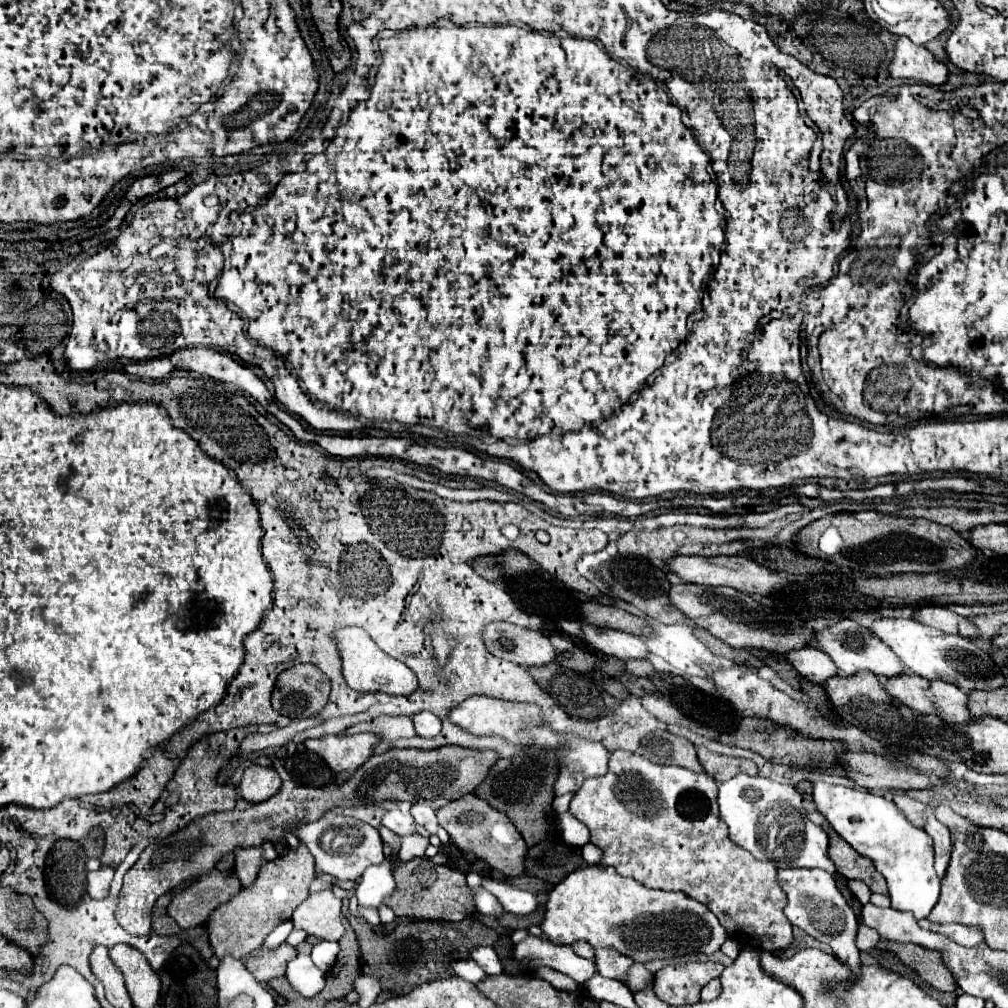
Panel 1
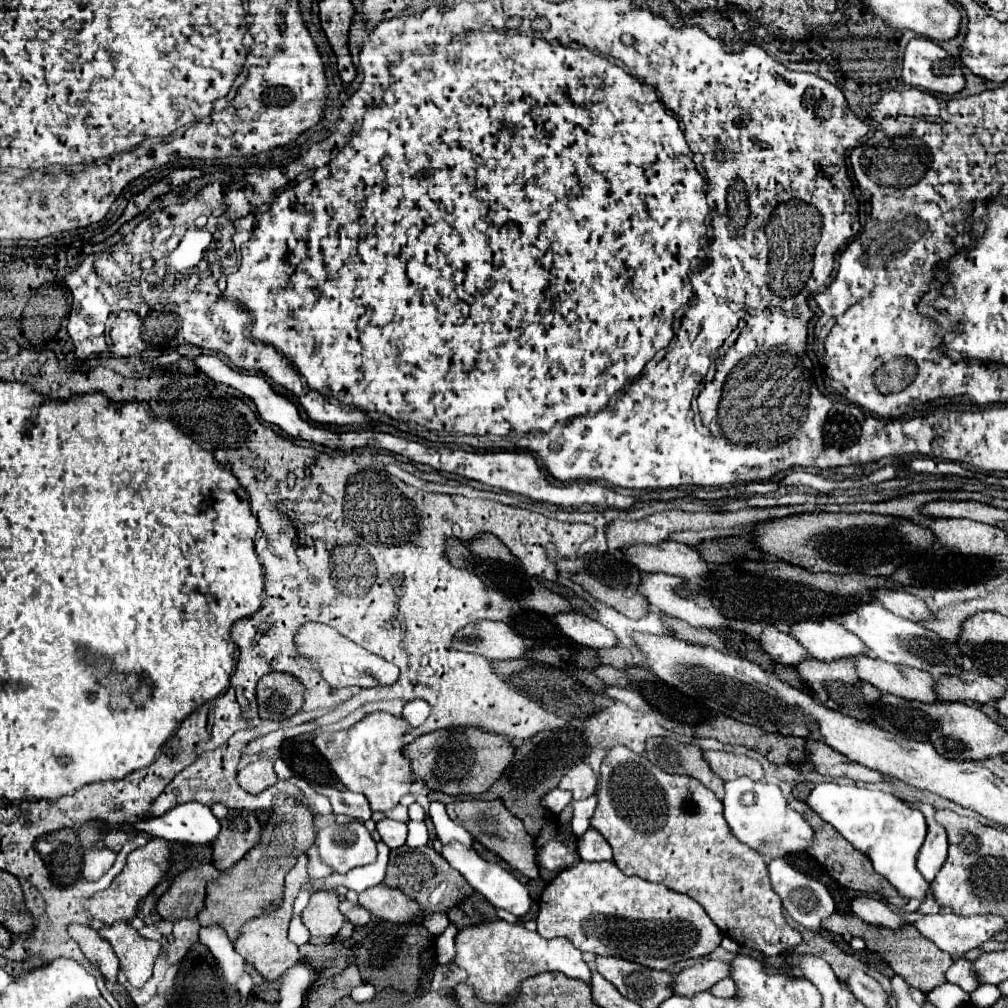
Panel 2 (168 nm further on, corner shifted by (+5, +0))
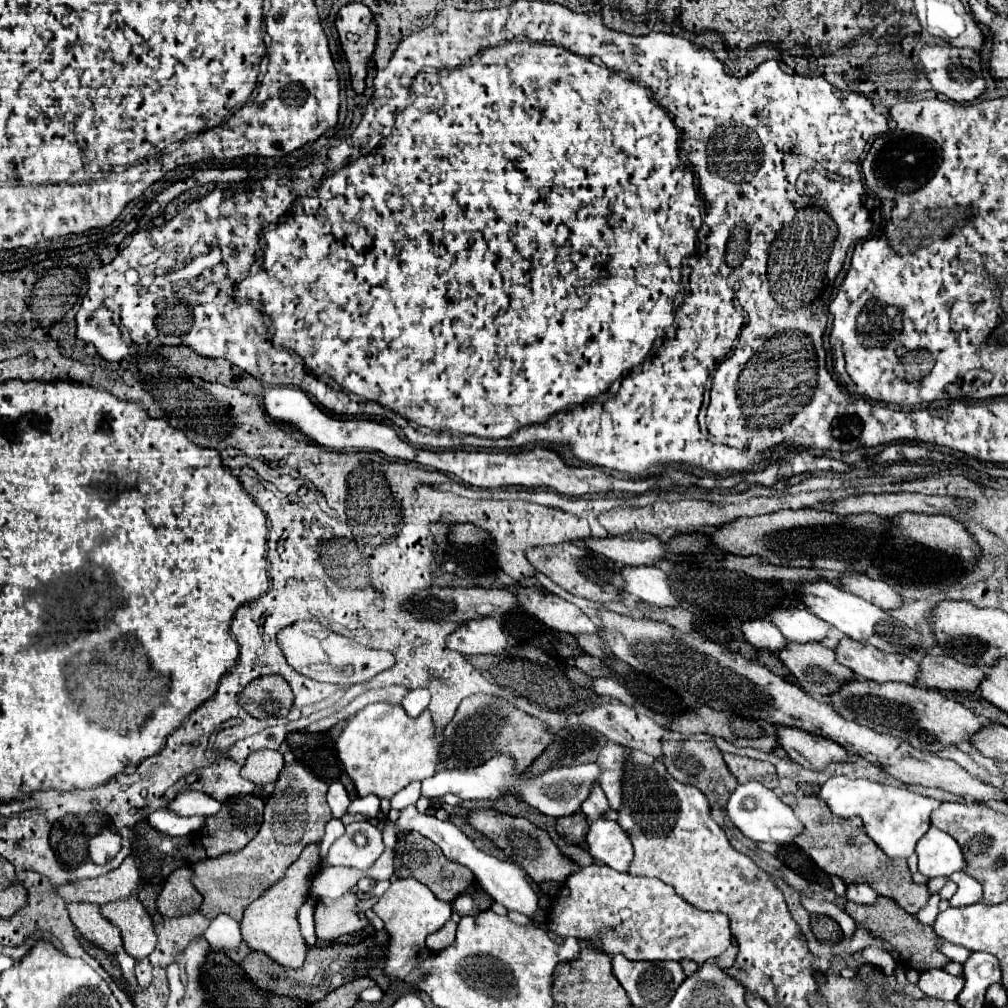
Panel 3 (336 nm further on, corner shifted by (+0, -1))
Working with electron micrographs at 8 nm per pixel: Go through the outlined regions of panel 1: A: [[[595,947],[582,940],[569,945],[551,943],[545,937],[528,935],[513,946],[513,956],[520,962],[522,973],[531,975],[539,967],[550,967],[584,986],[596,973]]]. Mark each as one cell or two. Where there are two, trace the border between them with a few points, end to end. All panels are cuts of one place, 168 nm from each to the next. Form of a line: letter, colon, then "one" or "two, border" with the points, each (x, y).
A: two, border (569, 945), (576, 954), (589, 958), (593, 962)

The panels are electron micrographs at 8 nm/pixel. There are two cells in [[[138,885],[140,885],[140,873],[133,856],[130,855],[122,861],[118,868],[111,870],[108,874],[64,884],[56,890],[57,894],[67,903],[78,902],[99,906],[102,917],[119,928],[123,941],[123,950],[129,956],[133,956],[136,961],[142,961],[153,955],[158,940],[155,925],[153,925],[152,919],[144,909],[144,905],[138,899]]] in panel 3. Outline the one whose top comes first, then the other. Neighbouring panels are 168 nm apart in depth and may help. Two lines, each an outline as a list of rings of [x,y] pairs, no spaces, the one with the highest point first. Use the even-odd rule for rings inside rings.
[[[130,855],[108,874],[64,884],[56,890],[67,903],[78,902],[101,907],[137,894],[138,885],[140,873],[133,856]]]
[[[137,894],[100,907],[102,917],[117,926],[123,941],[123,950],[142,961],[153,955],[158,942],[155,925],[140,903]]]

